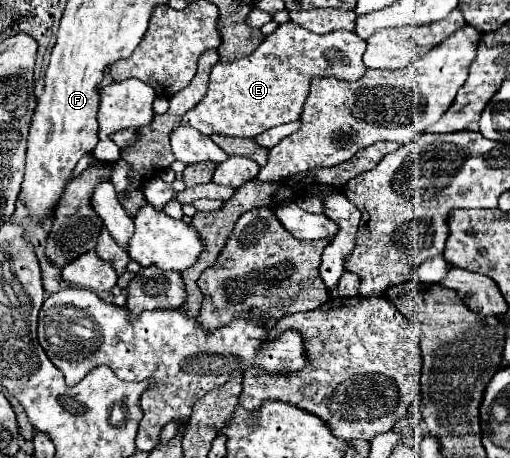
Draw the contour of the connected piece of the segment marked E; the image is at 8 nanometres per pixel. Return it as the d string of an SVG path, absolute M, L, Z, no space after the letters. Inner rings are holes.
M285 22L273 34L269 34L251 56L243 56L231 62L217 62L211 70L211 80L205 98L183 116L181 126L191 126L207 136L211 132L227 136L257 136L273 126L293 122L301 116L313 78L333 76L341 80L359 80L363 76L365 74L363 52L365 42L355 32L333 30L327 34L313 34L307 32L305 28L299 28L293 22Z

